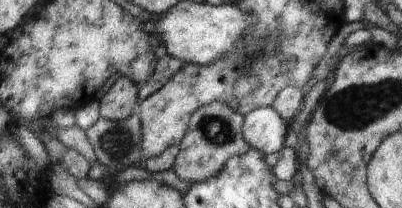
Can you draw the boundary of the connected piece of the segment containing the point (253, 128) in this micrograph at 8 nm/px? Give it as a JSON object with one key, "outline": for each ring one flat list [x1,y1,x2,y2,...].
{"outline":[[272,105,261,106,244,116,244,140,263,153,277,153,281,150,288,130,289,124]]}

